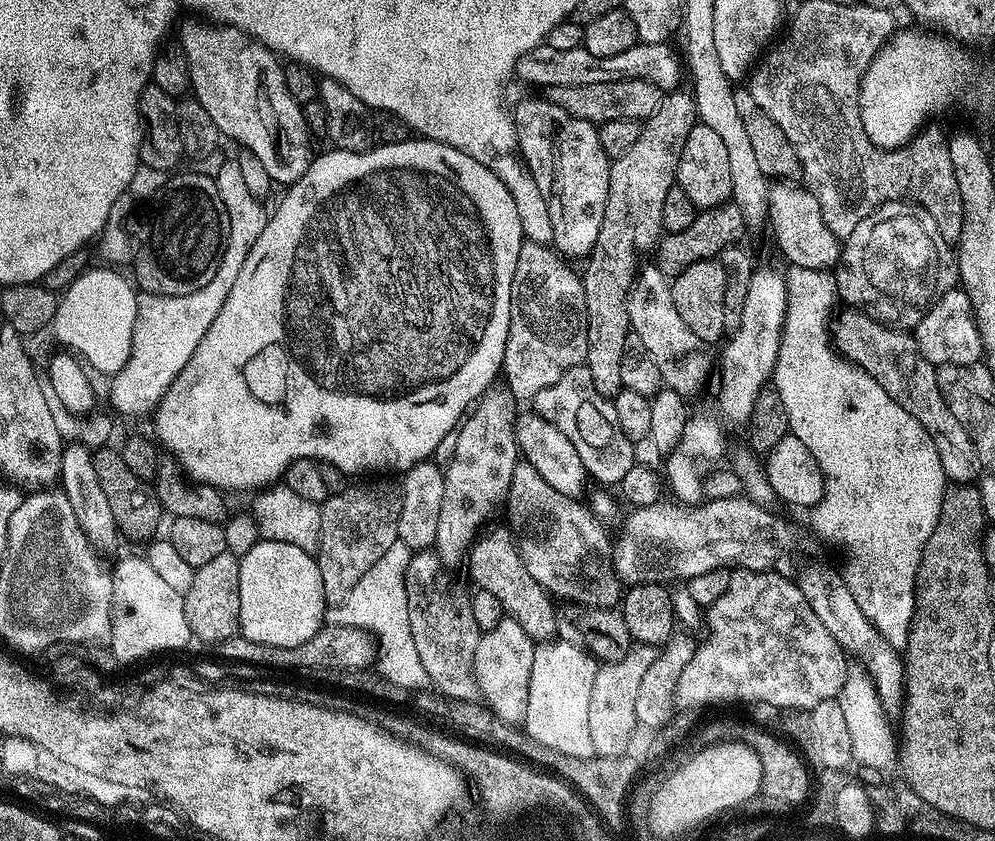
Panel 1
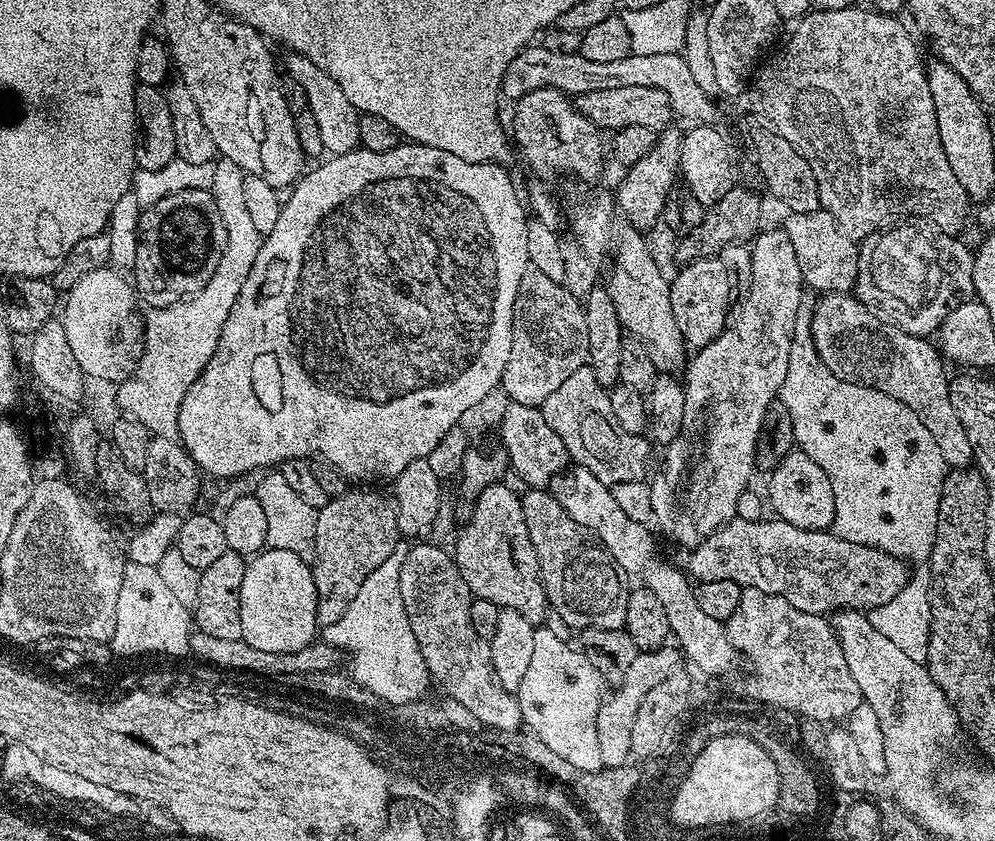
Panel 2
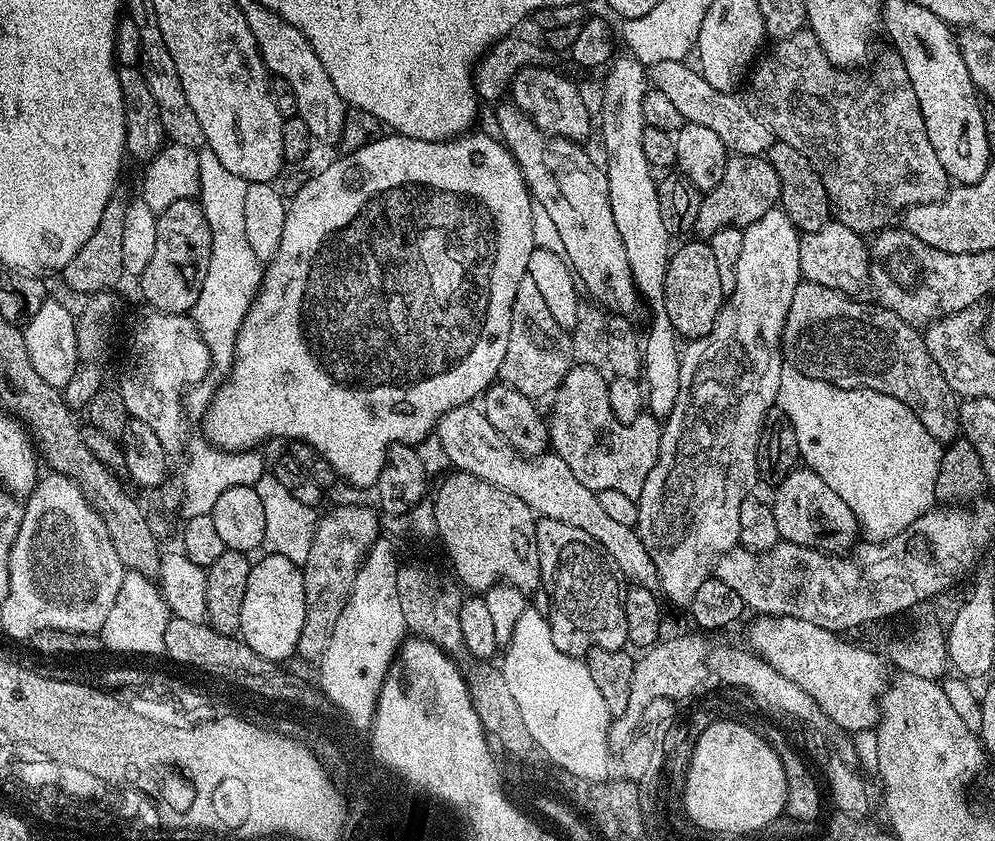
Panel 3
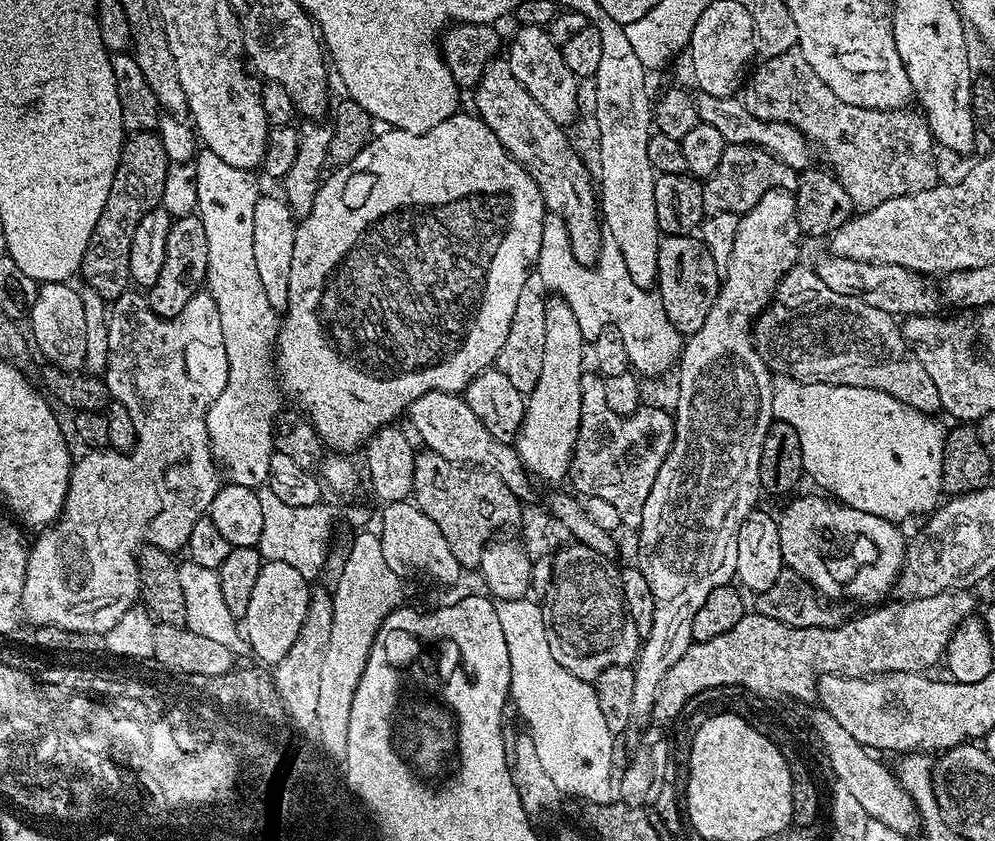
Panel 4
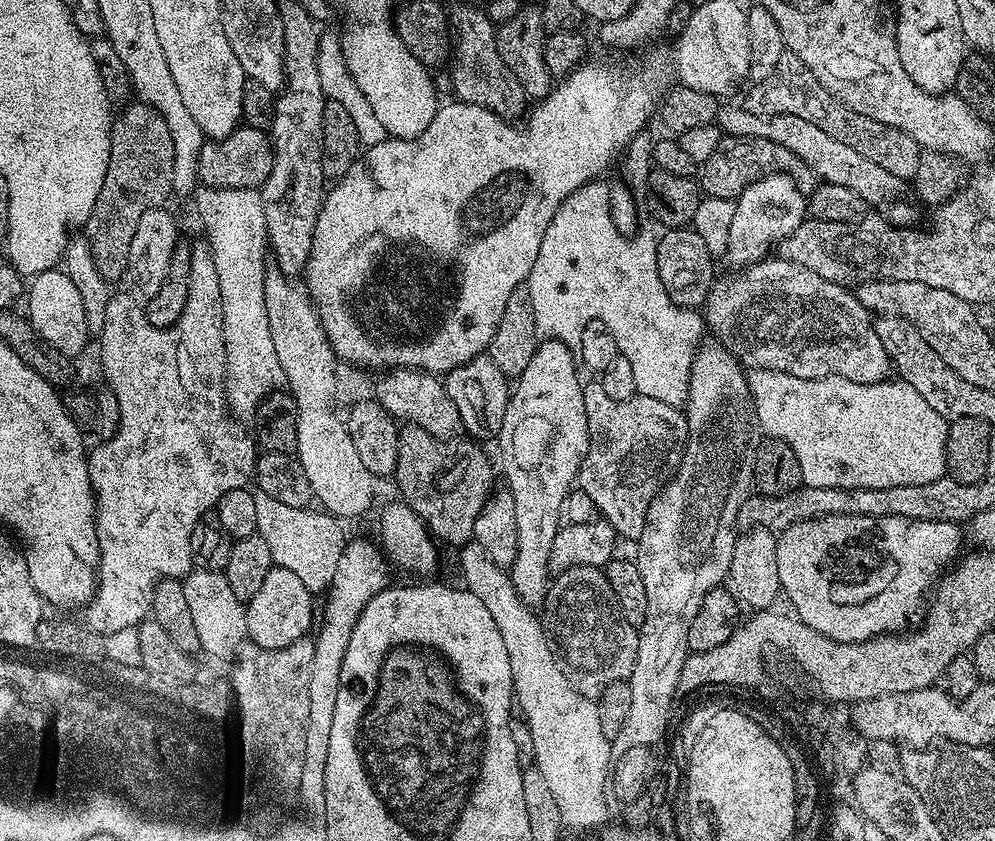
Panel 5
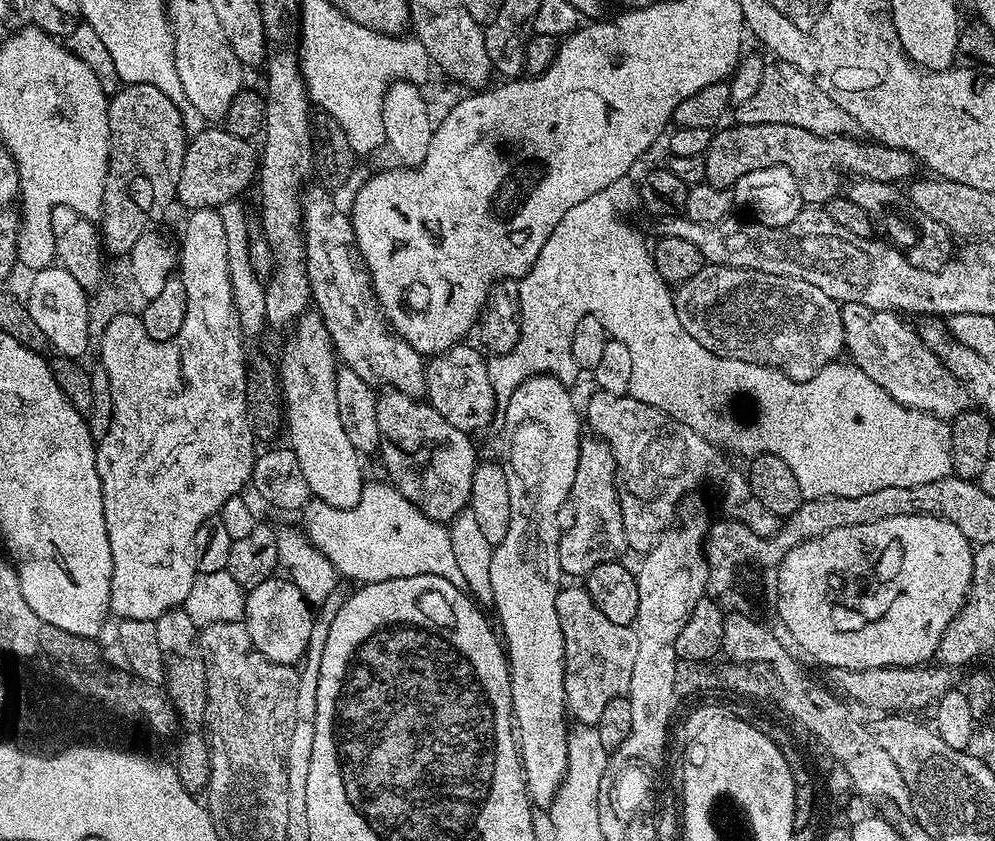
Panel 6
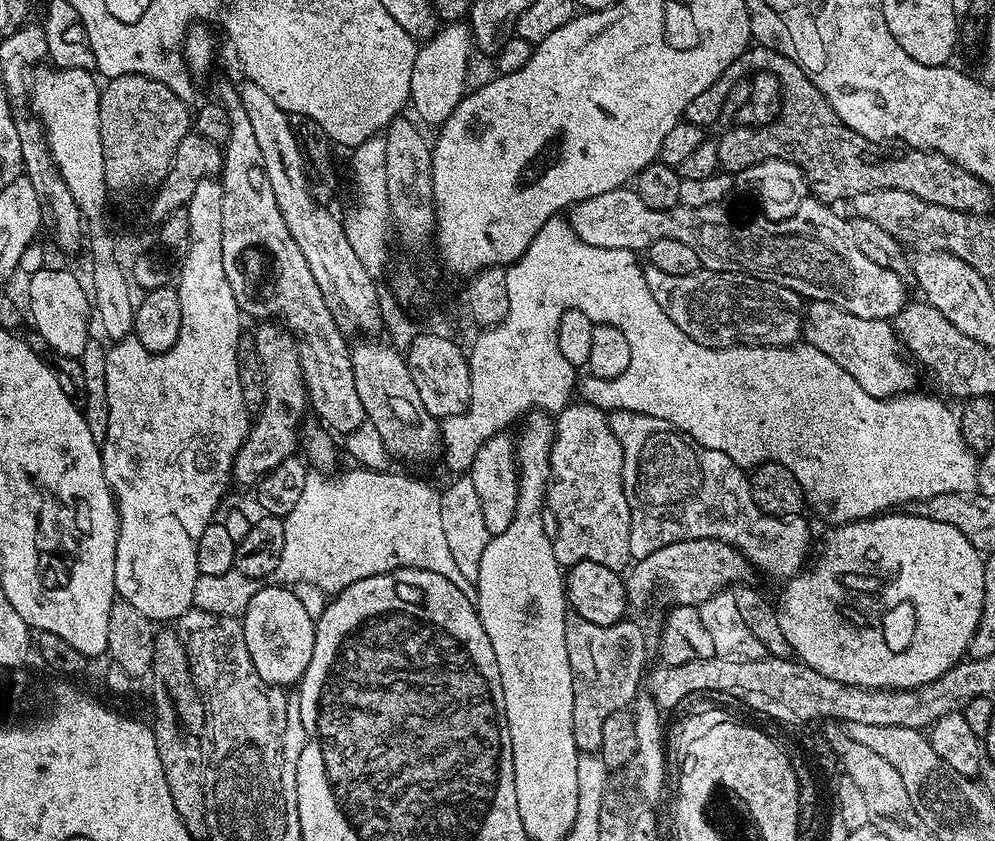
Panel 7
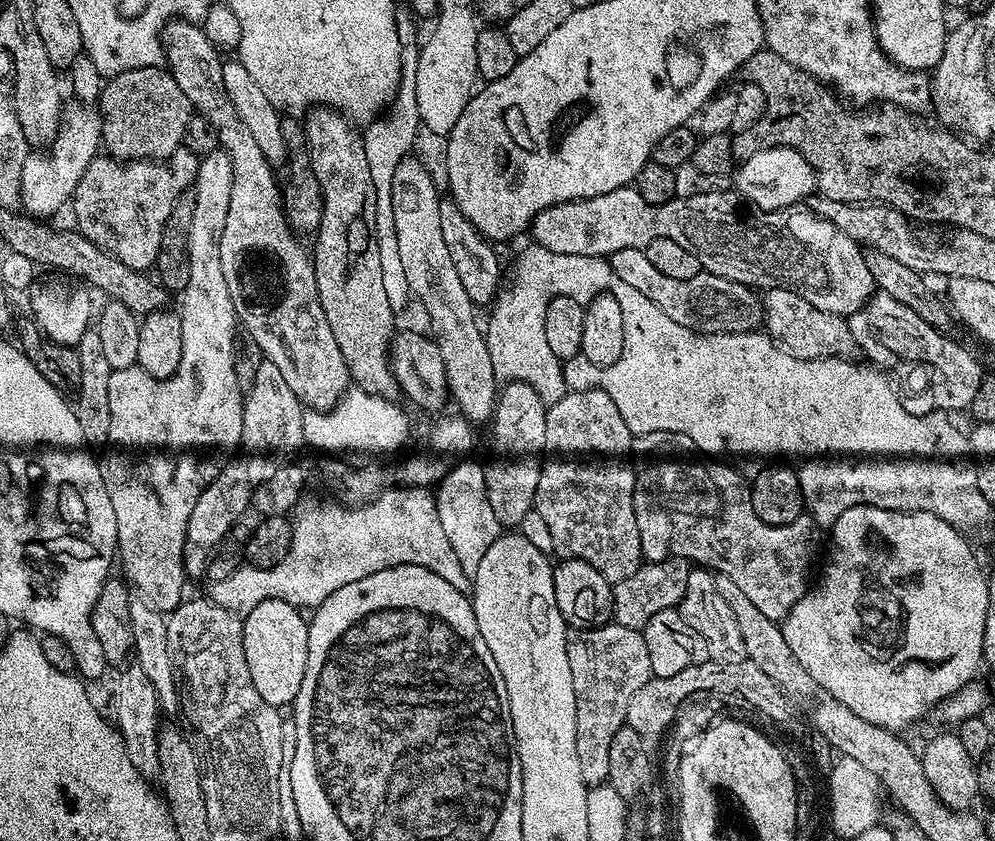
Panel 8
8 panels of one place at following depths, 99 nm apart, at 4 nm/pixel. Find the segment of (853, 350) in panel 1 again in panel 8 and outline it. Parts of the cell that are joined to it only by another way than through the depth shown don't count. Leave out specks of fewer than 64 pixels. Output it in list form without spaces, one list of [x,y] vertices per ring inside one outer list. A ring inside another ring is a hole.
[[[627,248],[626,250],[618,250],[612,257],[610,257],[610,263],[612,269],[616,272],[618,278],[622,282],[626,282],[626,286],[634,286],[634,290],[639,290],[646,298],[650,298],[654,302],[654,306],[658,306],[658,310],[662,310],[662,314],[666,314],[666,318],[672,319],[674,322],[678,322],[678,326],[686,326],[691,332],[704,332],[708,336],[710,334],[734,334],[735,332],[755,332],[764,324],[764,302],[758,295],[757,289],[746,285],[734,282],[730,278],[722,278],[718,274],[713,272],[700,271],[698,274],[694,274],[694,278],[669,278],[667,274],[661,274],[660,271],[650,262],[650,258],[646,258],[643,248]]]

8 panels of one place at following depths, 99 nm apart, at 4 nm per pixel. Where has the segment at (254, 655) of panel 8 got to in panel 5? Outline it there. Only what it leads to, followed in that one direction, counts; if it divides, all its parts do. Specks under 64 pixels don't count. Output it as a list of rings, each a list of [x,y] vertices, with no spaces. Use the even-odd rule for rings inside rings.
[[[273,566],[270,574],[266,574],[262,587],[254,598],[246,601],[248,609],[248,636],[257,648],[285,648],[290,642],[298,642],[309,635],[308,627],[312,624],[313,593],[302,586],[291,570]]]

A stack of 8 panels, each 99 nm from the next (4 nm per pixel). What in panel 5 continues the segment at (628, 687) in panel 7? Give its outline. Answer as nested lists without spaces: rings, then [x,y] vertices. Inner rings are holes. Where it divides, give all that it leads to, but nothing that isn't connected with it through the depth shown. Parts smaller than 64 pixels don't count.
[[[574,566],[565,572],[555,573],[551,577],[548,592],[544,595],[542,623],[556,660],[568,675],[574,690],[578,690],[578,694],[582,694],[588,700],[596,700],[602,694],[602,690],[606,690],[606,686],[619,680],[630,680],[631,671],[634,670],[638,658],[640,634],[637,625],[626,622],[626,618],[620,613],[616,595],[603,568]]]

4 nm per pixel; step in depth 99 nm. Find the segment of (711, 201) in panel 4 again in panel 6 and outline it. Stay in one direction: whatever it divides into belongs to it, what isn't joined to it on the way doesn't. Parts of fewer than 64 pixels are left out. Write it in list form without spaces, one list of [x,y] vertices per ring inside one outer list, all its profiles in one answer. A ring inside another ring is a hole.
[[[753,124],[731,126],[732,128],[724,128],[721,132],[713,131],[710,146],[703,155],[706,166],[705,181],[719,188],[731,189],[732,185],[738,182],[738,178],[742,178],[742,174],[750,174],[750,170],[786,166],[794,175],[794,182],[798,182],[798,194],[803,198],[805,205],[824,206],[841,191],[840,175],[843,172],[857,172],[855,174],[857,177],[877,180],[892,186],[896,184],[895,180],[907,181],[913,175],[911,172],[918,168],[916,157],[901,148],[887,148],[885,144],[875,142],[859,144],[859,139],[851,136],[819,136],[810,130],[796,132],[799,126],[798,124]]]

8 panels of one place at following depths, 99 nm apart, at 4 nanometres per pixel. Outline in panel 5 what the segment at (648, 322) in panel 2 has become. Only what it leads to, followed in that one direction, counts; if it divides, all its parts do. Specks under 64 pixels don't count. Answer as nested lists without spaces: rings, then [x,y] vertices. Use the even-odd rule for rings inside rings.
[[[460,4],[456,9],[451,9],[450,28],[454,33],[454,43],[450,48],[450,69],[452,68],[452,88],[456,91],[455,99],[462,104],[482,106],[505,118],[523,117],[530,104],[529,97],[524,95],[510,66],[502,62],[502,54],[498,54],[497,25],[493,24],[487,11],[480,9],[479,12],[468,4]]]

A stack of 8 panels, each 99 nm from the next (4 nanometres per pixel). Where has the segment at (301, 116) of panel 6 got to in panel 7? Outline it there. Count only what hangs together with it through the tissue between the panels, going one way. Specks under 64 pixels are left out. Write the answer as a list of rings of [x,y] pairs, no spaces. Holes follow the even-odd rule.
[[[260,322],[254,335],[258,358],[264,371],[264,405],[258,409],[257,418],[249,427],[248,437],[232,463],[232,480],[240,484],[259,485],[260,479],[278,462],[286,462],[298,448],[302,436],[300,419],[309,411],[308,394],[304,386],[304,371],[300,369],[300,355],[296,337],[280,322]]]

